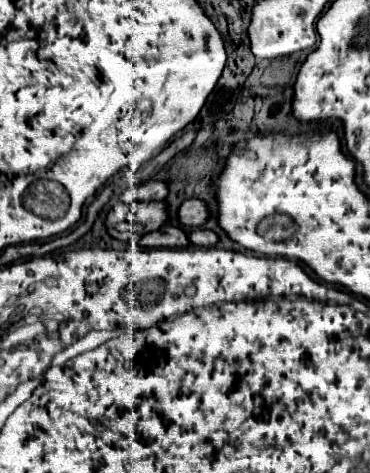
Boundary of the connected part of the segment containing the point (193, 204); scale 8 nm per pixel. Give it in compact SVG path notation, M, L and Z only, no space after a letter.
M188 199L178 209L178 221L184 227L200 227L208 219L208 207L200 199Z

